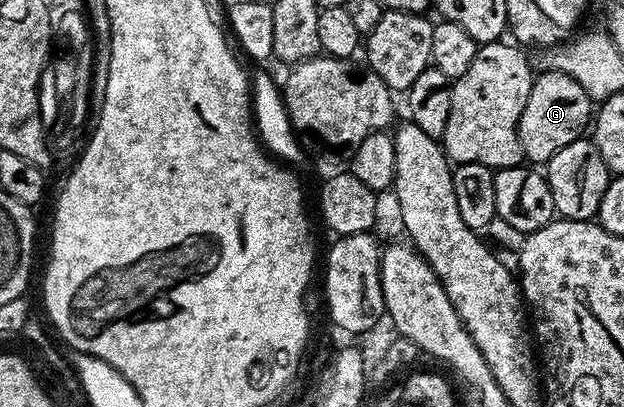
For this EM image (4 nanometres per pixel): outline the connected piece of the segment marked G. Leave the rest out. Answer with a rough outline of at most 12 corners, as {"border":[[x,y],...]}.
{"border":[[570,74],[533,79],[518,122],[536,166],[581,139],[594,102]]}

